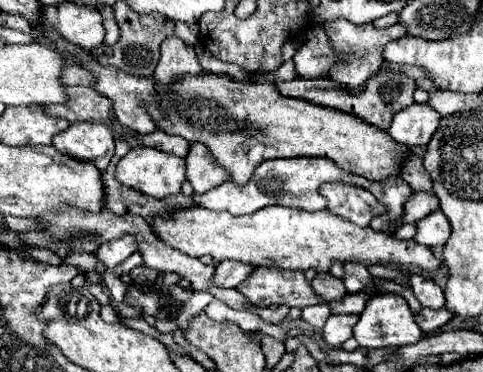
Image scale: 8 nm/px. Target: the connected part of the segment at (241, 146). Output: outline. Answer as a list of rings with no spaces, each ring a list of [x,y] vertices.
[[[201,74],[201,76],[181,76],[173,84],[155,84],[157,100],[149,104],[149,116],[157,120],[163,132],[181,136],[189,142],[203,142],[215,156],[215,160],[231,172],[231,180],[245,184],[253,170],[269,158],[299,158],[299,156],[323,156],[333,160],[339,168],[351,174],[365,176],[369,180],[385,180],[399,174],[399,162],[403,160],[407,146],[393,142],[385,130],[369,126],[357,116],[331,110],[301,98],[285,98],[273,84],[241,84],[225,74]]]

